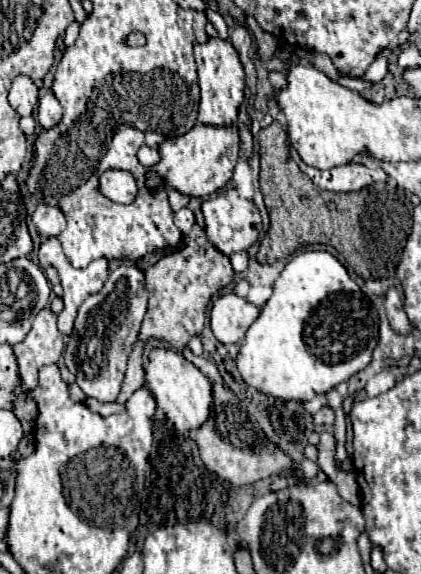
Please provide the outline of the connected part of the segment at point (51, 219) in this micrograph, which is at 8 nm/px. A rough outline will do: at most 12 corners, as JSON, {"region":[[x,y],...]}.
{"region":[[37,206],[31,220],[45,238],[57,238],[67,226],[63,212]]}

